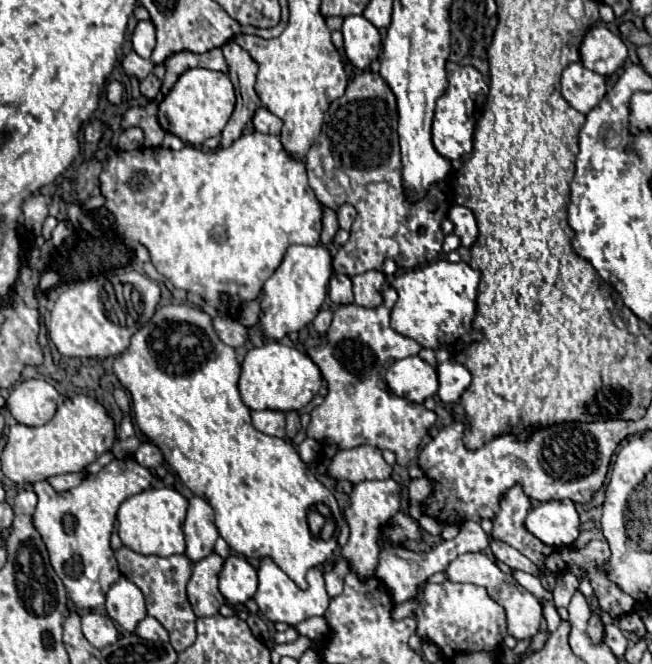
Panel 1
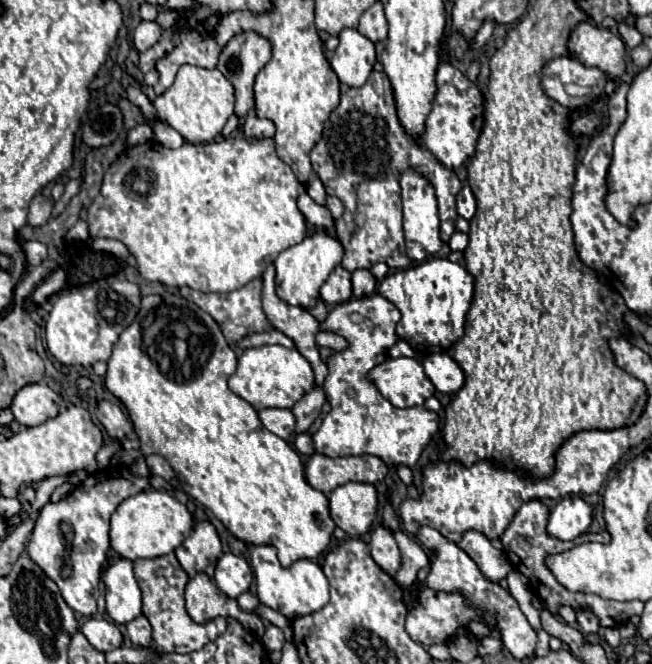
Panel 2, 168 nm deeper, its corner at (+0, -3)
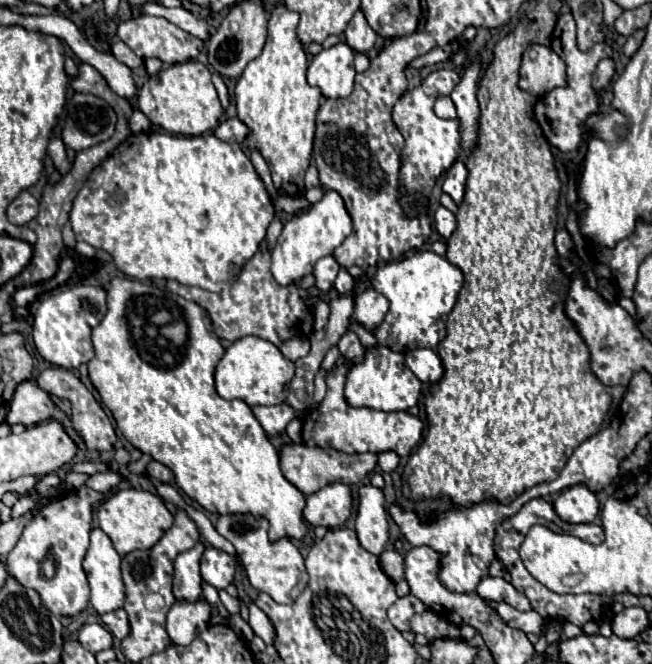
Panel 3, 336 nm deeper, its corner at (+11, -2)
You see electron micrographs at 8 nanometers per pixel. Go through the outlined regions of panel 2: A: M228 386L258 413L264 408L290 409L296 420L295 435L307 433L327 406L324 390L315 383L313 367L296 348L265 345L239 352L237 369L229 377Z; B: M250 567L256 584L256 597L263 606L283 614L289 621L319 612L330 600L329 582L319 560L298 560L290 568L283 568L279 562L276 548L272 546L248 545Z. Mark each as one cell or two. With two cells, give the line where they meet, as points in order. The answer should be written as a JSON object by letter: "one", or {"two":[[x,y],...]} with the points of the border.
{"A":{"two":[[315,384],[302,397],[290,409]]},"B":"one"}

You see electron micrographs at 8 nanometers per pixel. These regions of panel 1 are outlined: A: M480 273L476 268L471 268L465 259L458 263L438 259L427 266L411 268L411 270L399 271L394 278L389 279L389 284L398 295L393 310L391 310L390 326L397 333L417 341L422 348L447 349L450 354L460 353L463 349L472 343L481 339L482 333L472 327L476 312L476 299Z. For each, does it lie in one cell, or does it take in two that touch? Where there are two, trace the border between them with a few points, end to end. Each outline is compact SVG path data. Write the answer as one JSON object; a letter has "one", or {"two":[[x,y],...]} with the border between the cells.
{"A":"one"}

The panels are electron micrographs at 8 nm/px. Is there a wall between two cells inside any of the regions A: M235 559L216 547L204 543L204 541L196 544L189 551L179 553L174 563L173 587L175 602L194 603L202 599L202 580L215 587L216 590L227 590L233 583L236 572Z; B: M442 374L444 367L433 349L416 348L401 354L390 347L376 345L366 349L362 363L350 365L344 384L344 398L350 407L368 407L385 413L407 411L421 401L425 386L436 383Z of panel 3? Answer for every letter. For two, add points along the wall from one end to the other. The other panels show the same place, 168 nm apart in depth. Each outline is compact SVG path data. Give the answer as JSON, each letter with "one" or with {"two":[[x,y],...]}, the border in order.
{"A":{"two":[[206,544],[199,558],[199,573],[202,579]]},"B":{"two":[[404,354],[404,362],[409,370],[425,385]]}}

